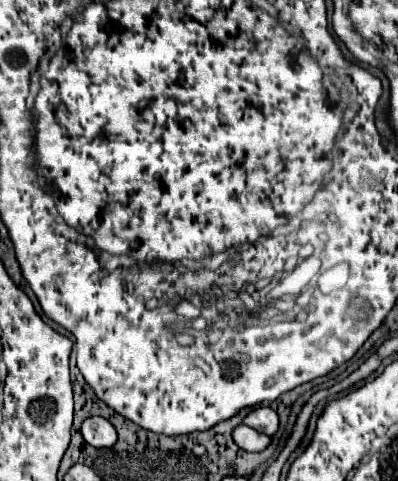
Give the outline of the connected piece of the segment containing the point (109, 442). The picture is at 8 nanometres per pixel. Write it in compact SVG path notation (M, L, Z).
M92 416L92 418L86 418L82 422L82 428L80 428L84 440L94 446L94 448L110 448L114 446L116 442L116 430L114 426L100 418L100 416Z

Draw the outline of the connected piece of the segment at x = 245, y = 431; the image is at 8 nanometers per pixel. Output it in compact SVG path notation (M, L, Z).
M240 424L232 430L232 438L246 452L260 452L270 444L270 436L260 434L260 432L256 432L256 430L252 430L250 426L244 426L244 424Z

